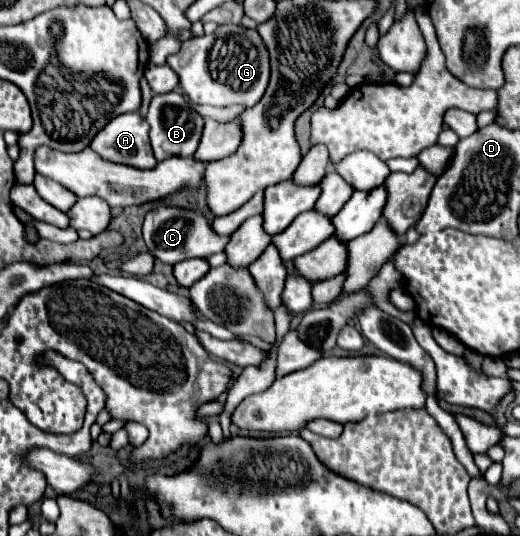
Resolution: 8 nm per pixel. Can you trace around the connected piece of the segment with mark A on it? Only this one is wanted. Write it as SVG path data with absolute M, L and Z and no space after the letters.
M138 112L120 114L96 134L90 148L104 160L114 164L126 164L140 170L156 166L156 158L148 140L148 122Z

